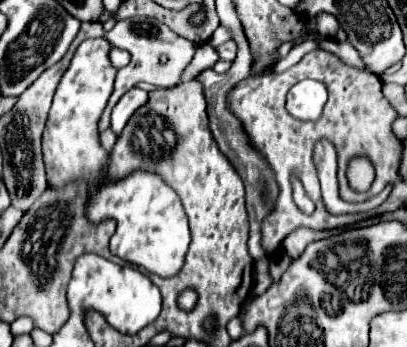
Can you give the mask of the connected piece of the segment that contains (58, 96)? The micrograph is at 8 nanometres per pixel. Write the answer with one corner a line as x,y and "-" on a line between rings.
104,38
84,40
58,84
42,134
48,186
58,188
72,182
84,182
88,188
88,222
100,224
108,218
118,222
110,239
110,243
114,243
112,254
130,264
142,266
152,274
170,278
178,268
182,268
190,244
188,218
178,194
160,176
146,170
132,172
126,178
112,178
108,174
110,154
100,144
98,120
114,92
116,78
116,68
110,62
110,48
112,46

